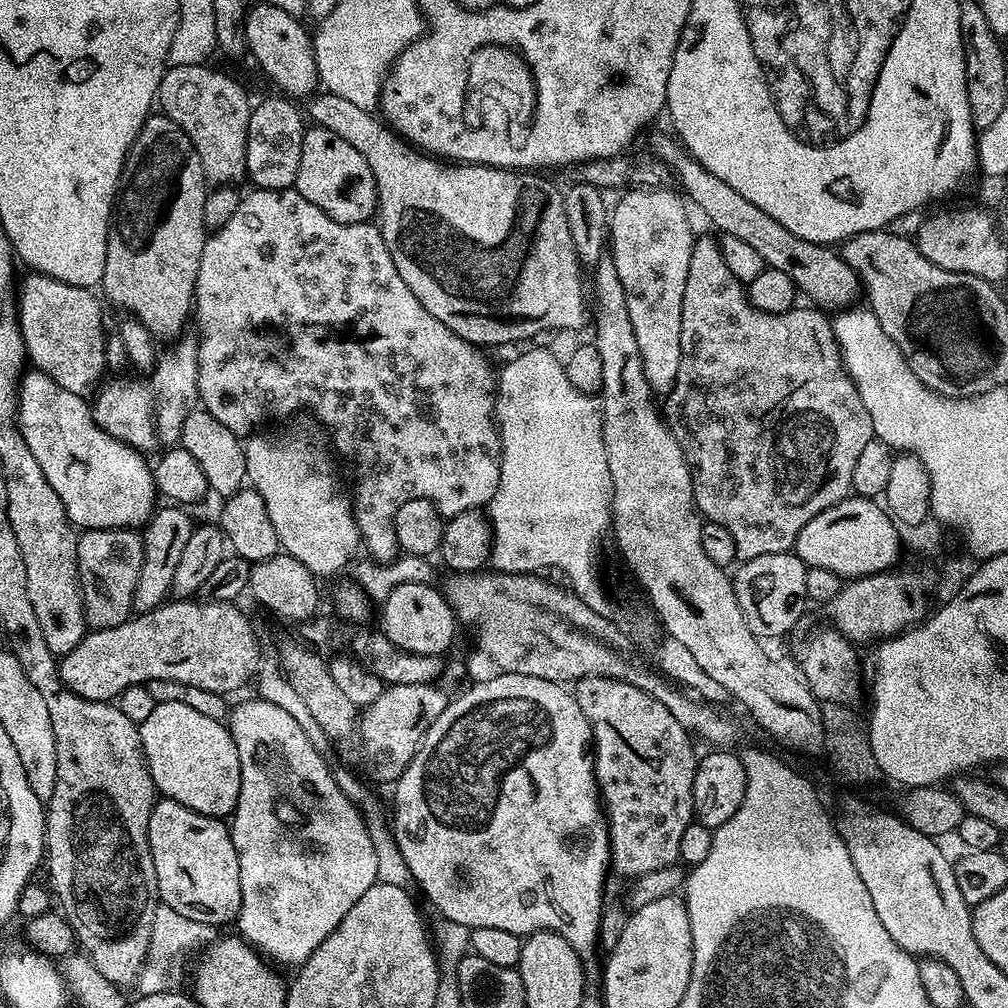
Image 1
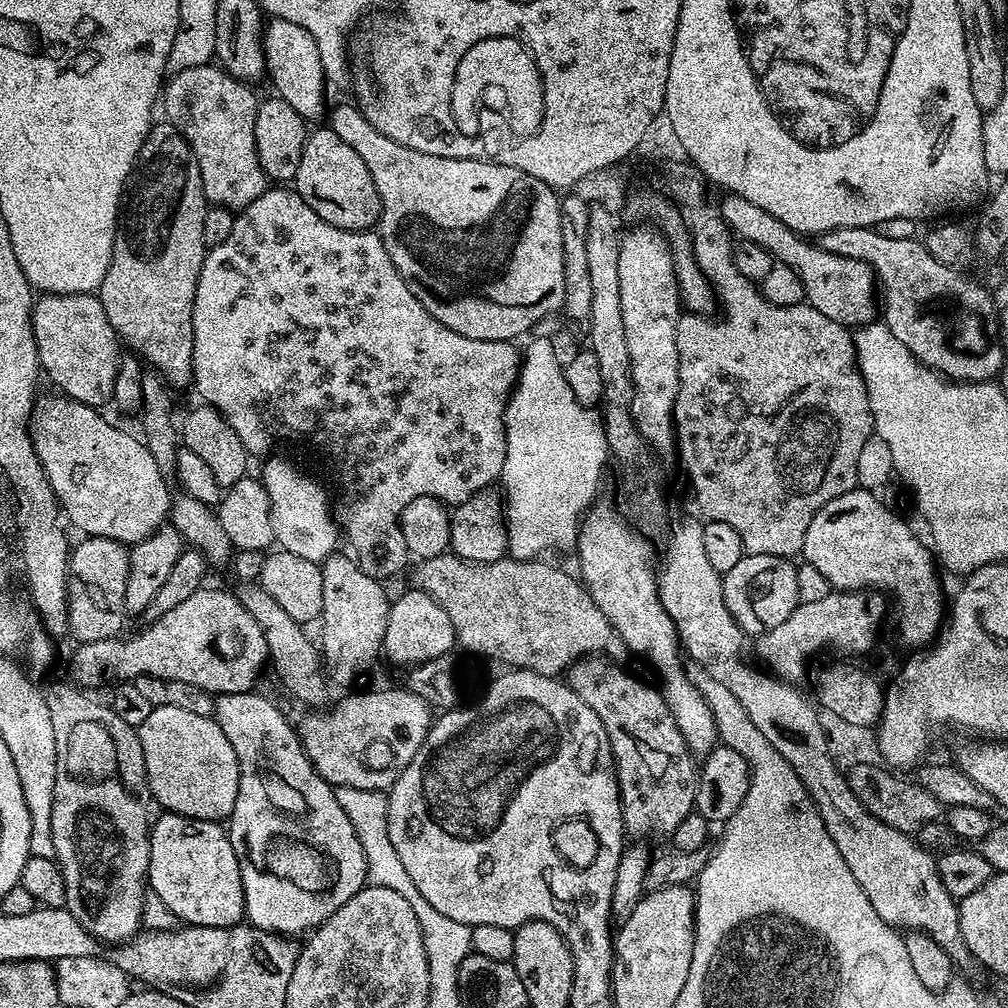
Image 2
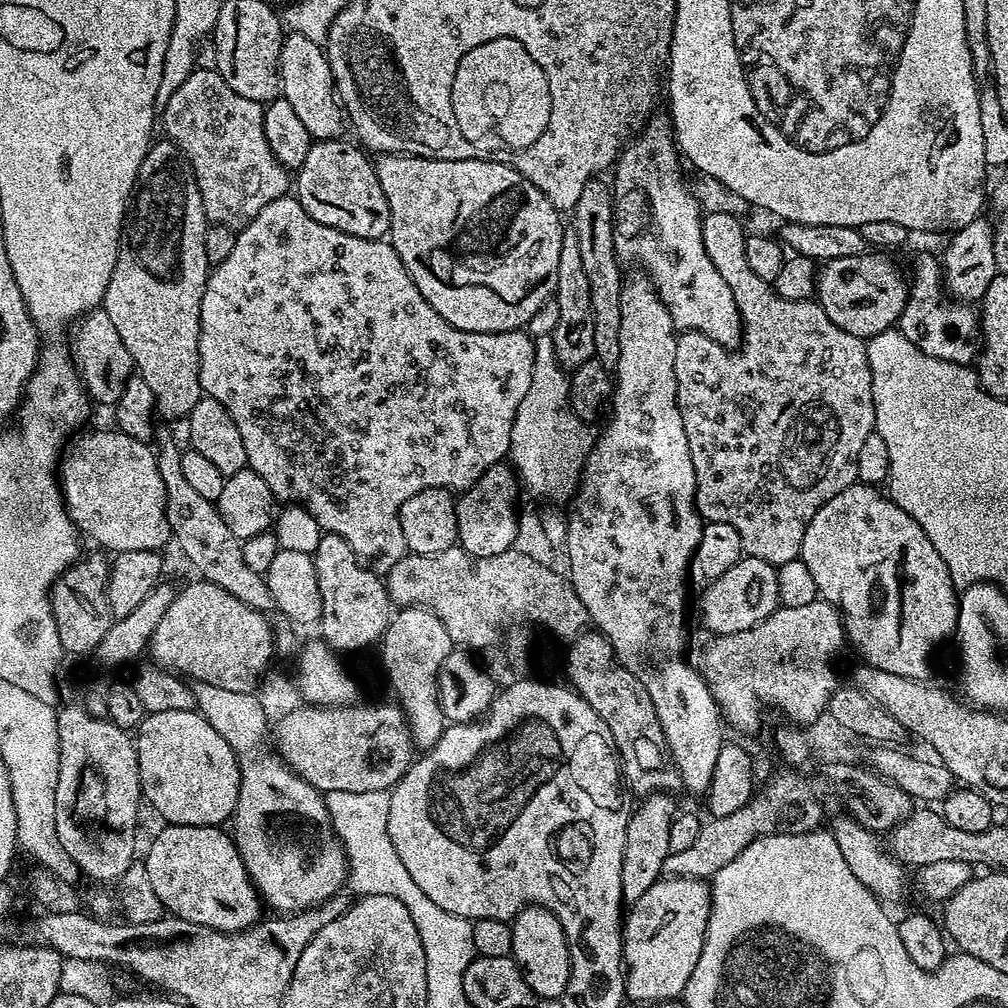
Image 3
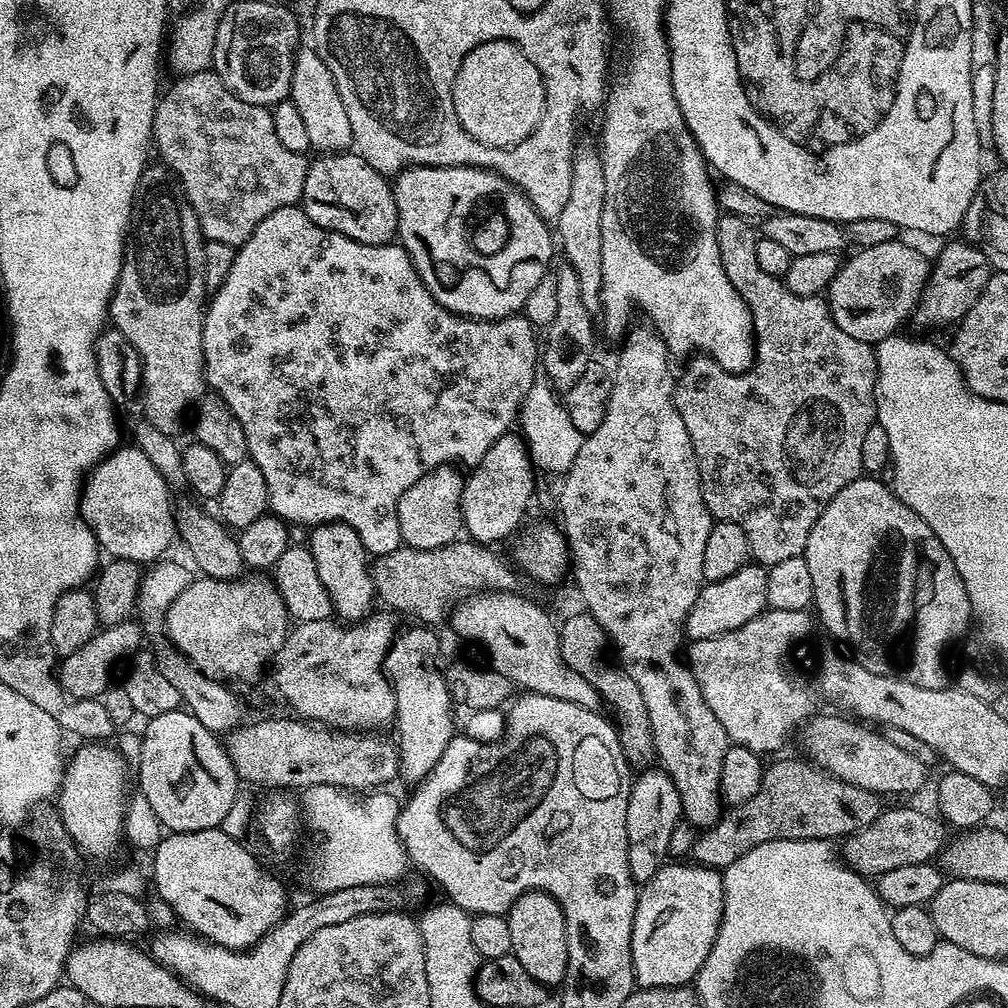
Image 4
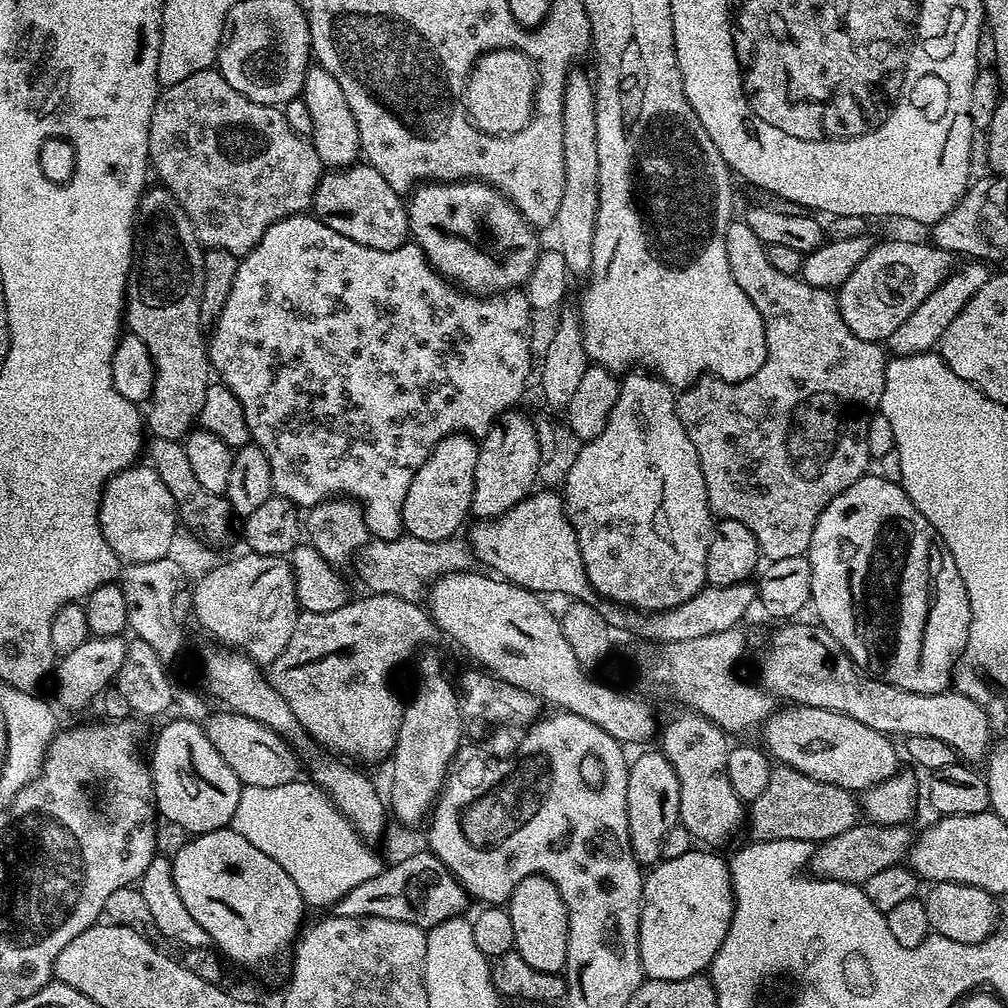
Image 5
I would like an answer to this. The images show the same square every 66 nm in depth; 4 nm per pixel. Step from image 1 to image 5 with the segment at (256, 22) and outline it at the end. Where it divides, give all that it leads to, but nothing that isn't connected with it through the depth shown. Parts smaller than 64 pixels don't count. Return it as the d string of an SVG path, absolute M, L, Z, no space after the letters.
M319 66L309 67L304 79L302 98L314 121L314 130L310 139L321 165L328 170L352 167L362 156L358 138L358 122L354 122L350 102L346 102L346 94L342 94L342 86L338 86L334 74L330 74Z

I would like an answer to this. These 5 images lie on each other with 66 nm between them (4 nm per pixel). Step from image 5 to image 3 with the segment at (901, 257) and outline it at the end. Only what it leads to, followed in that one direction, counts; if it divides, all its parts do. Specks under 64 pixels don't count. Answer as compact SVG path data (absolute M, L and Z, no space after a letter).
M865 250L857 256L829 260L821 272L819 269L814 280L814 296L822 310L826 310L826 318L830 318L838 330L871 338L899 321L908 301L909 281L905 269L903 272L888 256L891 255L880 250Z

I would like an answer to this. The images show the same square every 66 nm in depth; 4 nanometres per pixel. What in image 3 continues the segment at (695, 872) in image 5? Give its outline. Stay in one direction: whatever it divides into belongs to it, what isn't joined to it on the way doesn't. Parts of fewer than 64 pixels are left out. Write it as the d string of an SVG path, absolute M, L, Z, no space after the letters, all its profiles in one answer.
M681 876L661 878L638 898L638 902L627 909L624 921L624 994L629 1001L637 1000L643 1006L663 1000L683 997L686 982L694 974L694 965L698 963L698 954L708 929L708 919L712 913L712 889L705 881Z

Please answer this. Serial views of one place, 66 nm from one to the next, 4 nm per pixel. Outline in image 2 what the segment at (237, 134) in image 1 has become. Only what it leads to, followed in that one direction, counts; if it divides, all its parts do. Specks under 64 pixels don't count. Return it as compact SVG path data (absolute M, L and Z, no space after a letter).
M215 63L194 66L190 70L175 73L163 85L162 105L167 123L174 125L187 138L188 144L200 163L204 199L209 205L220 205L223 208L239 210L254 202L270 187L268 175L258 162L258 150L254 142L254 118L258 96L251 92L249 85L242 80L236 80L229 72Z

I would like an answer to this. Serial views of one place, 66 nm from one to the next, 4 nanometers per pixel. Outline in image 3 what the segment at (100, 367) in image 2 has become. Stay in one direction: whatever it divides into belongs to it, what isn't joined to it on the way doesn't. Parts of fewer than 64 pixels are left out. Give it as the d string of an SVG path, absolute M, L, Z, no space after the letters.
M103 307L93 308L77 324L80 325L72 332L72 344L76 347L74 363L84 381L84 391L95 403L97 400L100 404L114 406L121 398L127 380L134 374L130 350L122 346L122 338L118 338L118 330L114 330L110 314L106 314Z

